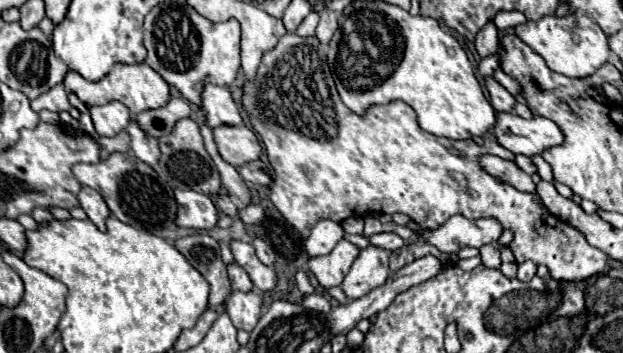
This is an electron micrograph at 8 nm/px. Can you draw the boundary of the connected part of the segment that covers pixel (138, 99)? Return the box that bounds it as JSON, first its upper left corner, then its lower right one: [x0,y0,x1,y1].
[62,63,170,115]

